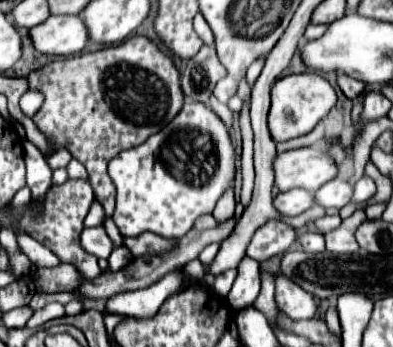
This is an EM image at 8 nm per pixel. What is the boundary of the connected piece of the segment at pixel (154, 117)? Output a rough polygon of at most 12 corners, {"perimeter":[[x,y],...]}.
{"perimeter":[[133,35],[27,75],[33,123],[115,209],[109,161],[183,107],[167,49]]}

